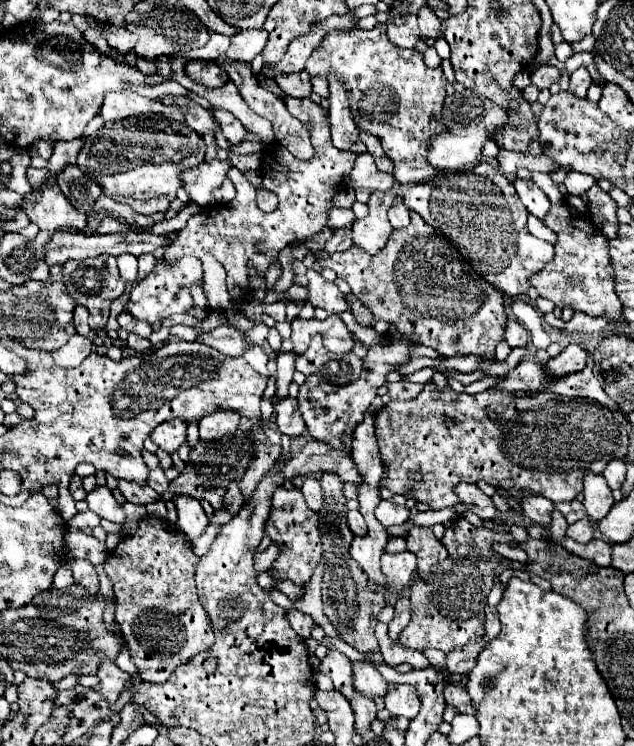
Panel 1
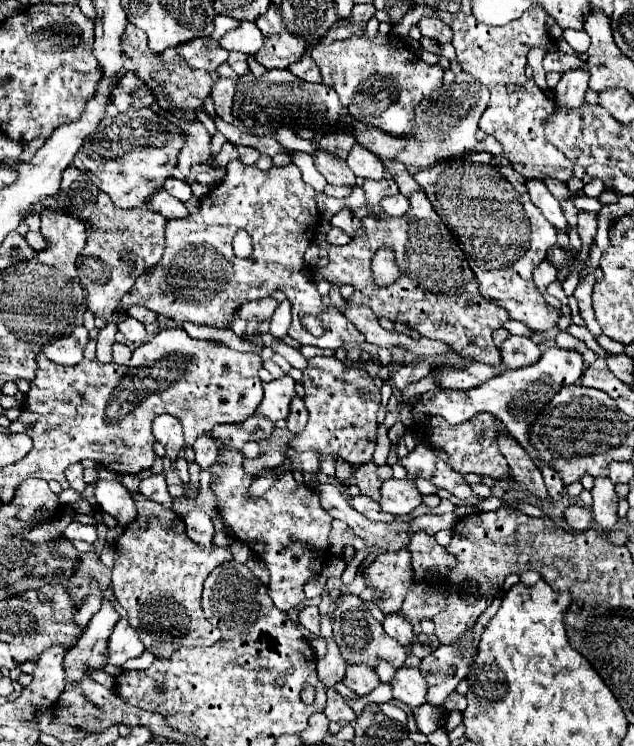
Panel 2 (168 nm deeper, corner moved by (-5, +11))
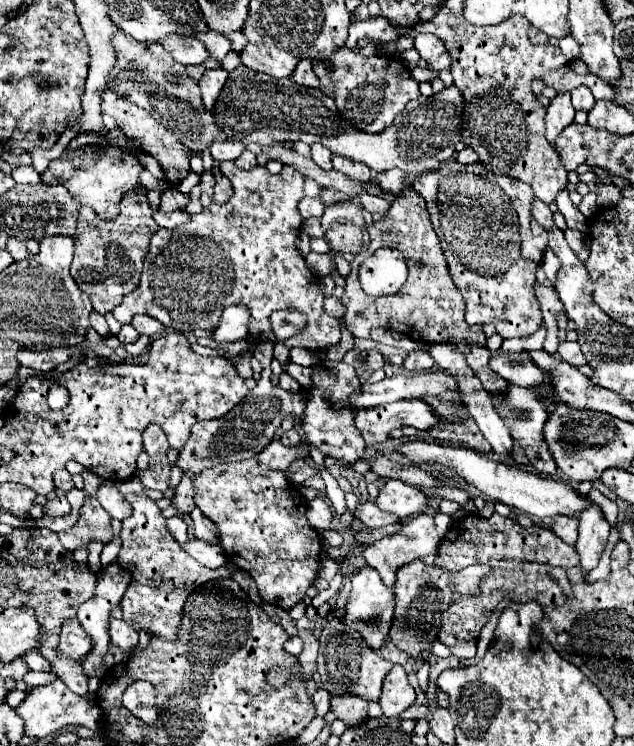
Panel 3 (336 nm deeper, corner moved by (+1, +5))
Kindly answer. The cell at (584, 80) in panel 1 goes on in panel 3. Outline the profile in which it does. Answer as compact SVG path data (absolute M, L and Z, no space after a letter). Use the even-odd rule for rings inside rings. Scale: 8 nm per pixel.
M558 94L546 112L546 138L554 146L558 134L574 122L574 108L570 102L570 94Z

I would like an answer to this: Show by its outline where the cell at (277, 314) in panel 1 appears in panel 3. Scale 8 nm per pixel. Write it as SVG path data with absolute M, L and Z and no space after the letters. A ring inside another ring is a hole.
M230 306L222 312L218 328L212 332L214 342L238 342L248 338L248 310L244 306Z

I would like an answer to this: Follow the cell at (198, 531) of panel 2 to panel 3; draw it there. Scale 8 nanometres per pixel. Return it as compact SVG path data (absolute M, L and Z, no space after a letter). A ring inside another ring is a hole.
M190 540L190 542L186 542L184 550L186 550L198 564L202 564L202 566L206 566L206 568L210 568L210 570L216 570L216 568L224 566L224 562L226 562L226 554L224 554L224 550L222 550L218 544L210 546L210 544L202 542L202 540Z

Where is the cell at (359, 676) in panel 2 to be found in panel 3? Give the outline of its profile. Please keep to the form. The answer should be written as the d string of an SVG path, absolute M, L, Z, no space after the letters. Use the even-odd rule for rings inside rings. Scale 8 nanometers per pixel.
M338 696L332 698L332 708L330 708L338 720L346 722L350 728L362 724L368 718L368 702L356 696Z

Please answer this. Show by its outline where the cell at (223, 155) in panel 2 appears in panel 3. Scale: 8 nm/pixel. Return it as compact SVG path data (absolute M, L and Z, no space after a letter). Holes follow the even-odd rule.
M226 140L226 142L214 142L210 146L210 154L216 162L224 162L224 160L234 160L242 154L242 150L246 148L244 142L240 140Z

